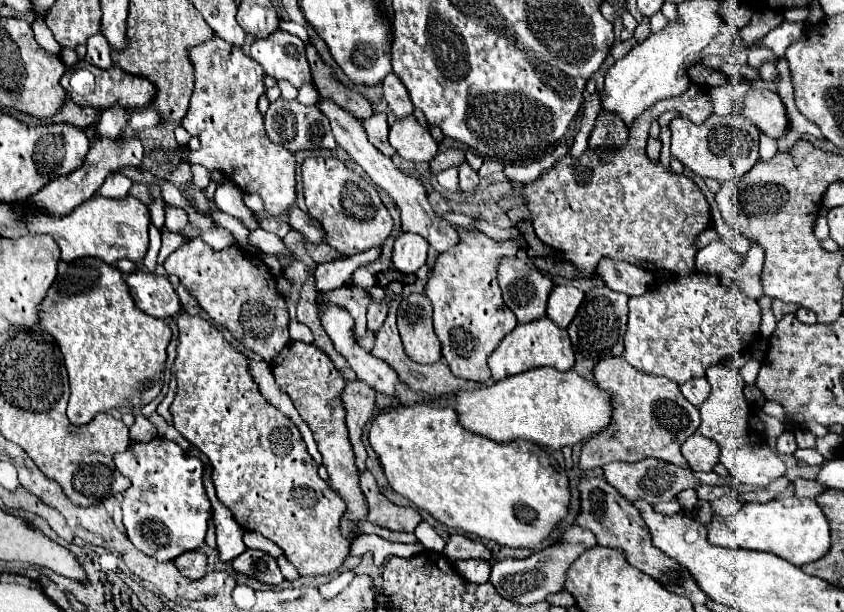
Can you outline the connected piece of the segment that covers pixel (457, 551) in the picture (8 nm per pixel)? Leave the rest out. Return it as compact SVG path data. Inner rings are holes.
M451 535L445 549L443 549L443 555L451 563L461 561L461 559L483 559L483 561L491 559L491 553L487 551L487 547L483 543L471 541L463 535Z

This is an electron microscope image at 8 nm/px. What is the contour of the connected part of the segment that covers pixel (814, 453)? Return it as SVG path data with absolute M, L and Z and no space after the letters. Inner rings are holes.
M797 449L793 455L797 461L807 463L807 465L821 465L825 461L817 449Z

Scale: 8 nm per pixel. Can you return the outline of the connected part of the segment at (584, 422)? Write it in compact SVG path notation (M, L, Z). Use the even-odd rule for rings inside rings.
M553 367L529 369L493 385L481 385L477 389L459 391L459 395L451 395L451 399L443 397L433 401L451 405L459 415L459 423L477 435L501 443L525 439L549 449L581 443L607 427L611 419L609 395L579 377L573 369L565 373Z

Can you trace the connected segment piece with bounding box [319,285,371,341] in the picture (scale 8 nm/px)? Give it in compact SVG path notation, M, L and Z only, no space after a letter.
M343 285L335 291L327 291L327 293L321 293L319 295L319 305L339 305L343 307L355 321L353 325L353 335L355 339L363 339L363 335L367 333L367 327L365 327L365 313L367 313L367 307L371 303L371 297L365 289L357 287L357 285Z

